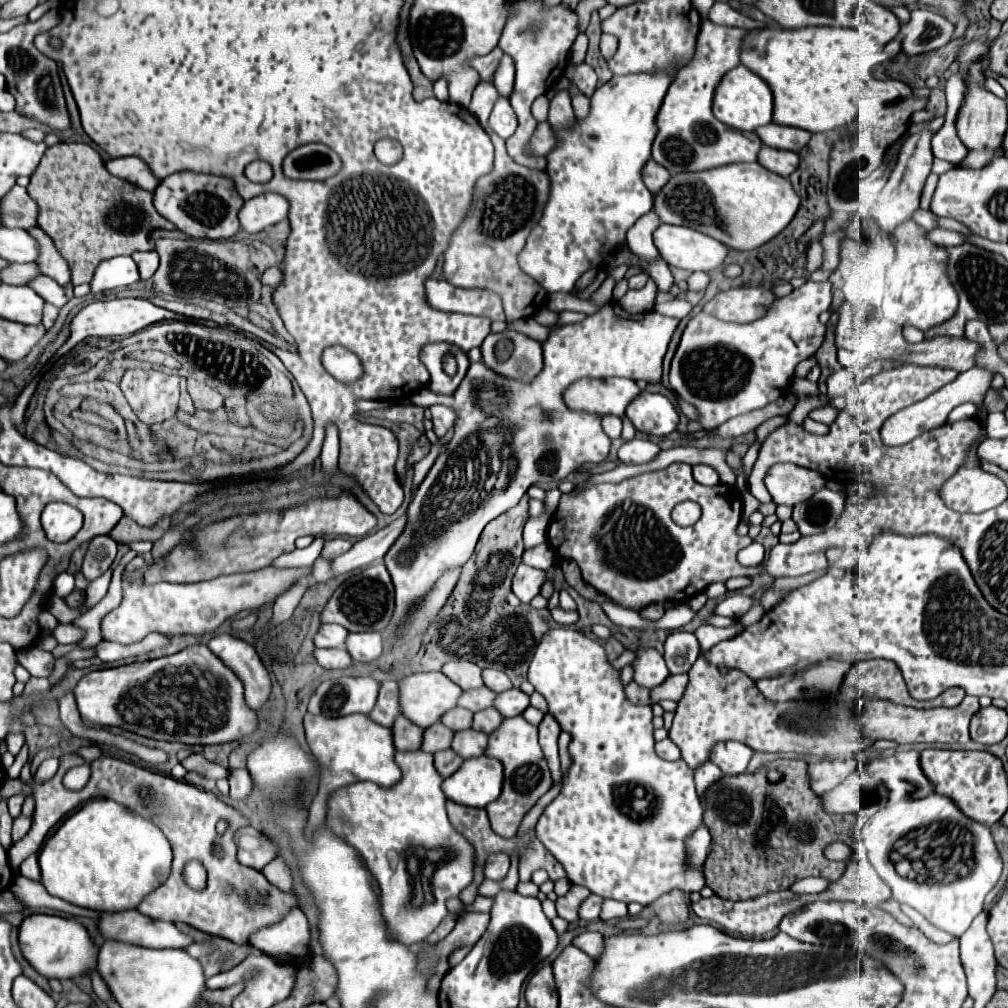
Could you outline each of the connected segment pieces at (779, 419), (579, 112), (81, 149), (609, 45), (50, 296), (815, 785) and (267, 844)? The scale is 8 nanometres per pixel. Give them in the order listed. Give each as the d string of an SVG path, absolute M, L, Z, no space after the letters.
M775 416L764 423L762 423L757 429L756 429L756 440L762 444L765 440L765 438L776 428L779 426L782 426L787 422L788 417L787 416Z
M575 94L573 96L573 110L575 110L577 120L587 118L587 114L589 114L589 98L583 96L583 94Z
M59 142L45 150L37 170L31 176L31 182L27 186L29 196L37 202L39 214L37 214L37 226L55 242L55 248L59 254L67 260L71 268L71 284L85 284L93 276L93 268L107 258L115 258L119 254L131 256L137 250L153 250L153 244L149 242L149 232L155 228L173 230L173 224L159 216L159 212L153 208L153 196L147 190L141 190L117 176L109 176L105 172L105 164L101 156L87 144L65 144Z
M611 34L601 36L601 54L605 60L609 60L617 52L617 38Z
M37 276L37 278L33 278L29 282L29 288L33 288L45 302L49 302L49 304L53 304L57 308L65 306L65 302L67 302L67 298L63 294L63 288L55 280L51 280L49 276Z
M853 758L845 760L823 760L817 764L809 764L809 786L815 794L825 794L829 788L837 786L853 768L857 768L857 762Z
M241 828L235 834L235 842L239 848L237 860L257 870L261 870L267 862L271 862L279 854L279 846L255 828Z

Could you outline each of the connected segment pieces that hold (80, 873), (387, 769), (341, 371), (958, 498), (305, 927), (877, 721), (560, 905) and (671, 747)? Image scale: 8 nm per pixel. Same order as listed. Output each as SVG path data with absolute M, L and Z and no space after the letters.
M95 798L73 812L39 854L41 884L51 896L81 908L131 910L161 886L171 872L171 846L163 832L125 806Z
M305 714L305 738L311 754L317 758L321 766L321 782L319 792L329 796L341 784L355 784L361 780L371 780L379 786L393 786L401 778L401 770L395 764L395 746L391 730L379 726L365 714L349 714L349 716L313 716Z
M333 346L323 352L323 366L327 368L329 374L333 374L337 380L347 384L351 380L361 378L361 372L363 372L357 356L353 356L353 352L341 346Z
M975 446L969 452L967 464L941 488L941 498L957 512L991 510L1007 498L1007 486L1003 480L983 472L973 452Z
M291 910L281 922L259 930L251 936L251 946L263 954L277 956L289 954L303 958L310 952L310 930L308 920L301 910Z
M965 696L965 700L955 708L931 708L917 710L899 704L889 704L883 700L873 700L867 704L867 712L861 718L863 734L873 740L895 740L899 744L915 744L915 742L941 742L941 744L965 744L969 742L969 720L979 710L979 700L975 696Z
M579 886L571 888L571 890L567 892L567 896L557 898L557 914L559 914L561 918L565 918L567 922L577 920L577 918L579 918L579 916L577 916L577 908L579 908L581 900L585 900L589 894L591 894L591 892L589 892L587 888L585 888L585 890L579 888Z
M665 738L665 740L657 742L657 744L655 744L655 752L657 752L657 756L661 756L661 758L665 758L665 760L677 760L677 758L681 758L681 752L679 752L677 746L671 742L671 738Z

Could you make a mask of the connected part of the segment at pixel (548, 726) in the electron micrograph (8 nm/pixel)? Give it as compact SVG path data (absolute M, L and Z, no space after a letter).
M545 714L541 726L539 726L539 744L543 748L543 754L545 754L545 760L549 764L549 770L551 770L551 778L553 778L553 784L557 784L561 780L561 766L559 766L559 754L557 754L557 736L559 736L561 728L555 724L553 716Z

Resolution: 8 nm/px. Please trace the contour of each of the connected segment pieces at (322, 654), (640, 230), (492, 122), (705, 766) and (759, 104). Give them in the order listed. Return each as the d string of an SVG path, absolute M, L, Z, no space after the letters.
M315 646L313 656L315 656L317 664L327 668L327 670L345 670L345 668L349 668L353 664L353 660L349 660L349 652L337 650L337 648L329 648L329 650L319 648L317 650L317 646Z
M649 212L645 216L641 216L627 232L627 244L631 248L631 252L643 262L649 264L653 260L659 258L659 252L653 244L653 232L655 228L661 224L661 220L657 220L655 212Z
M499 98L499 100L497 100L497 104L495 104L495 108L493 108L491 116L489 116L487 126L489 126L497 136L501 136L503 140L507 140L507 138L515 132L515 128L517 128L517 118L513 116L513 108L511 108L511 104L509 104L507 98Z
M703 762L697 766L695 770L695 784L697 784L697 794L701 796L701 792L705 792L705 788L713 782L713 780L719 780L723 776L723 772L713 766L711 762Z
M737 66L737 68L729 70L715 88L713 114L717 120L727 124L729 128L751 132L759 126L769 124L771 112L773 112L773 94L771 94L769 86L757 74L749 72L749 68L745 68L745 66Z

